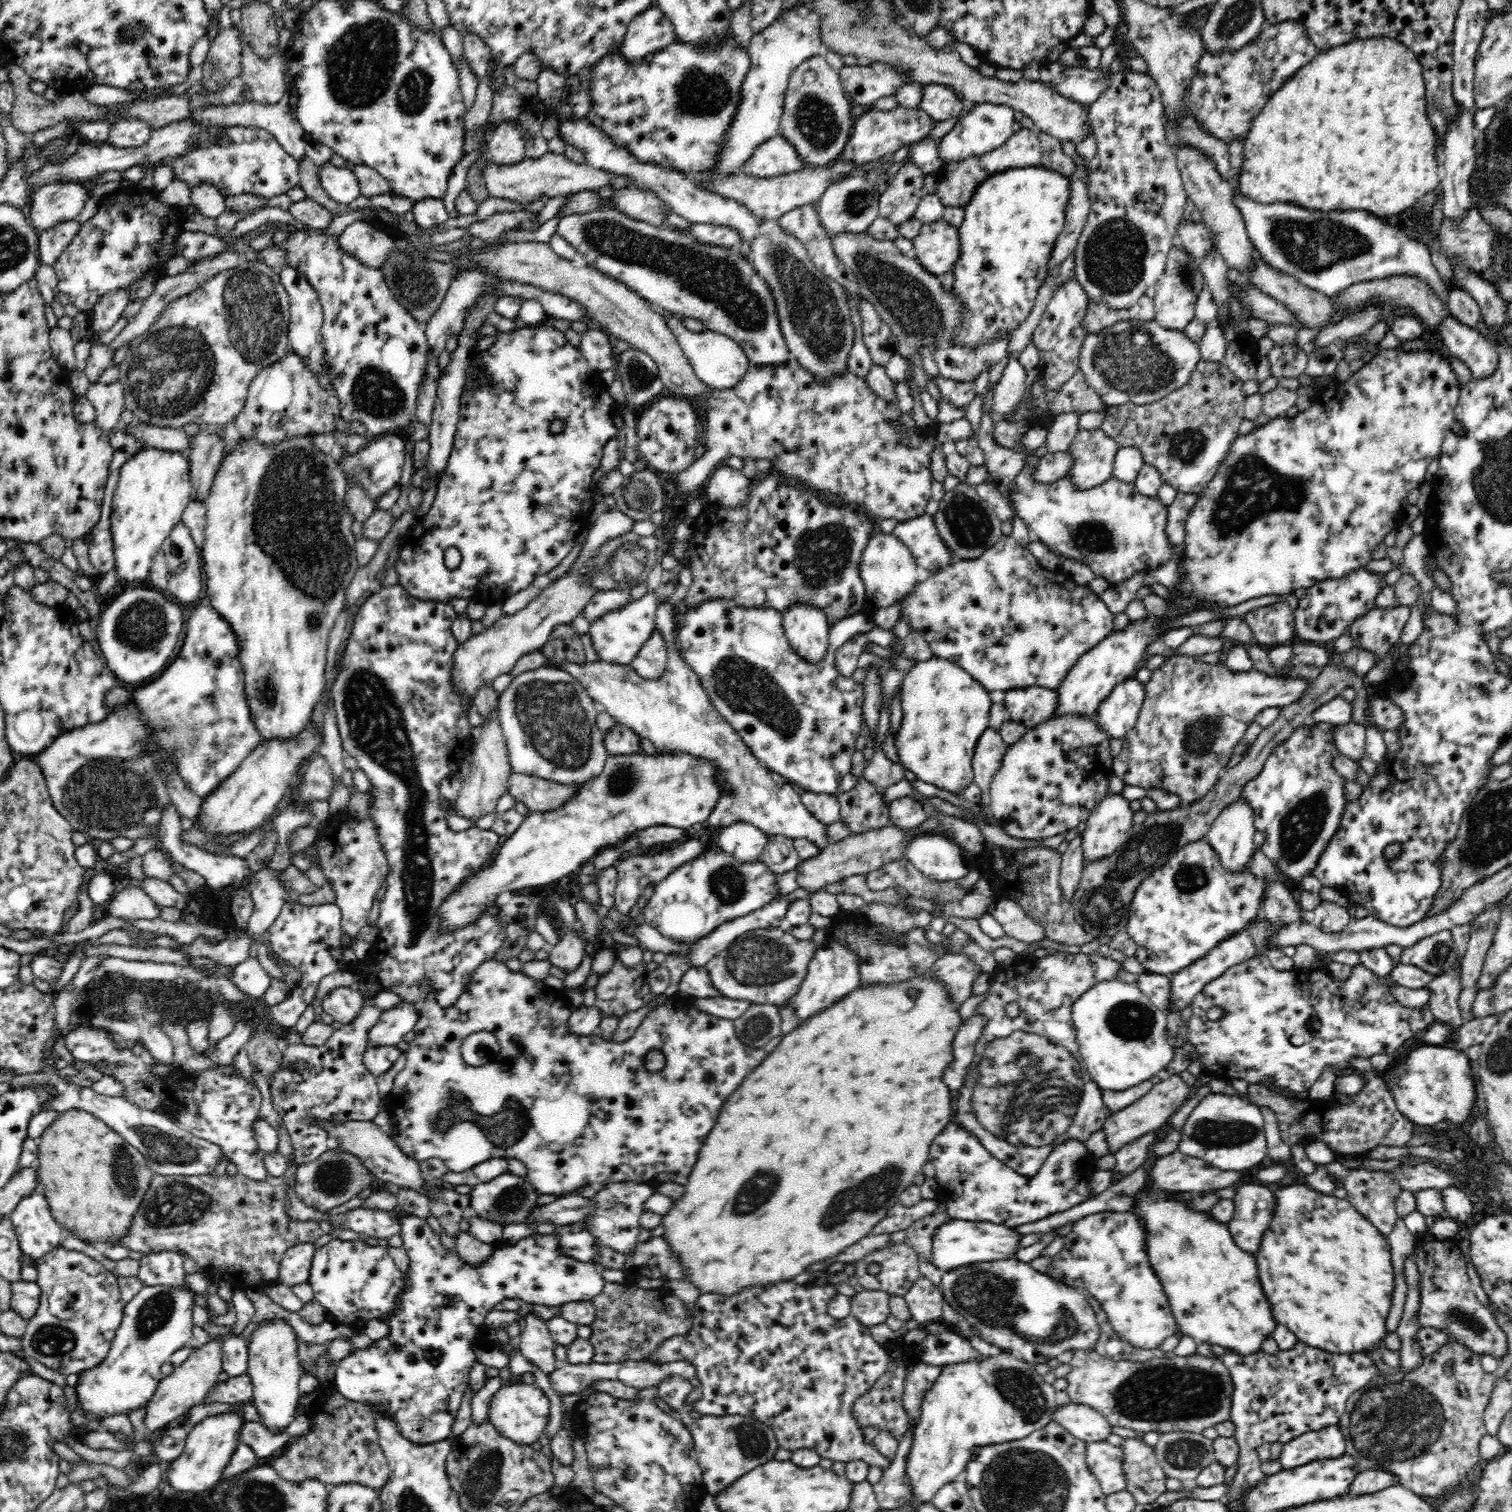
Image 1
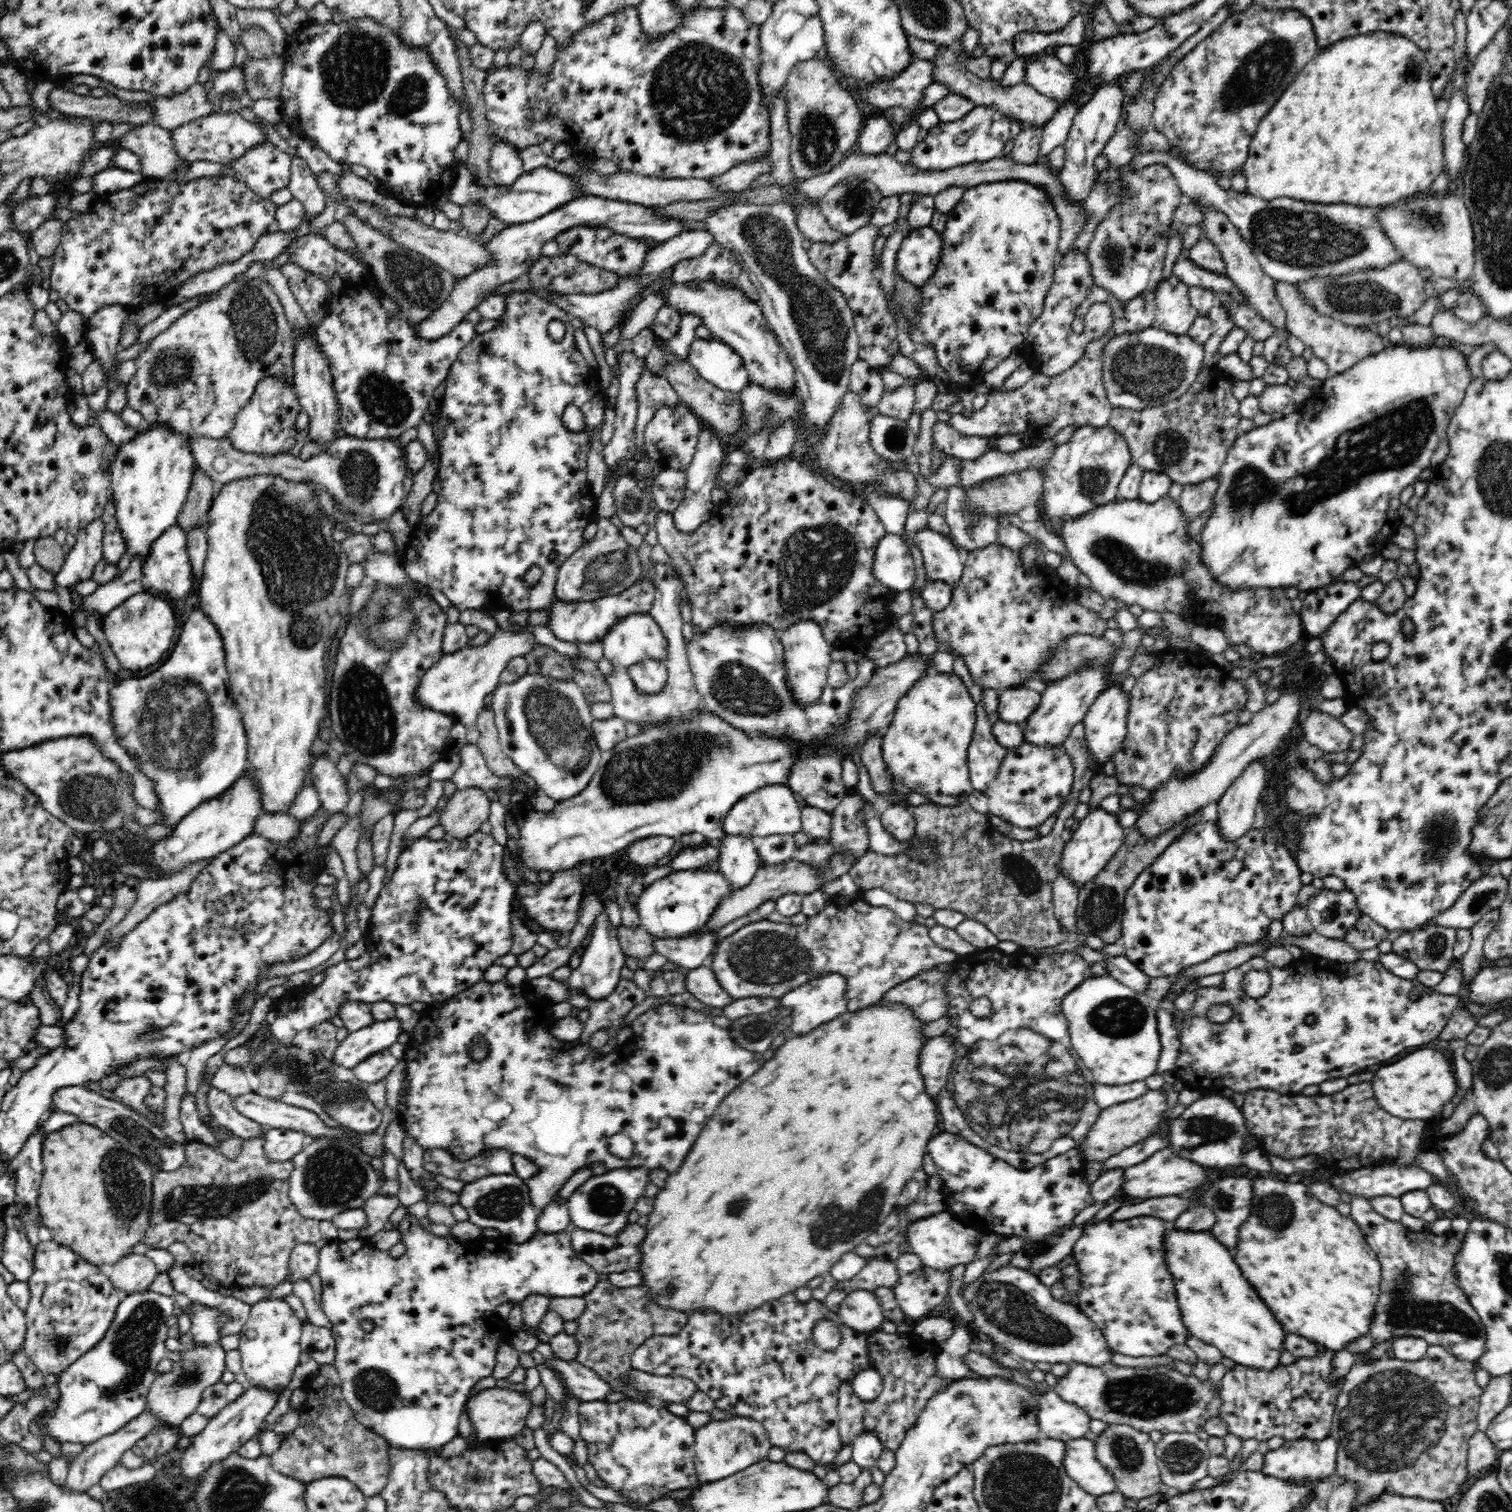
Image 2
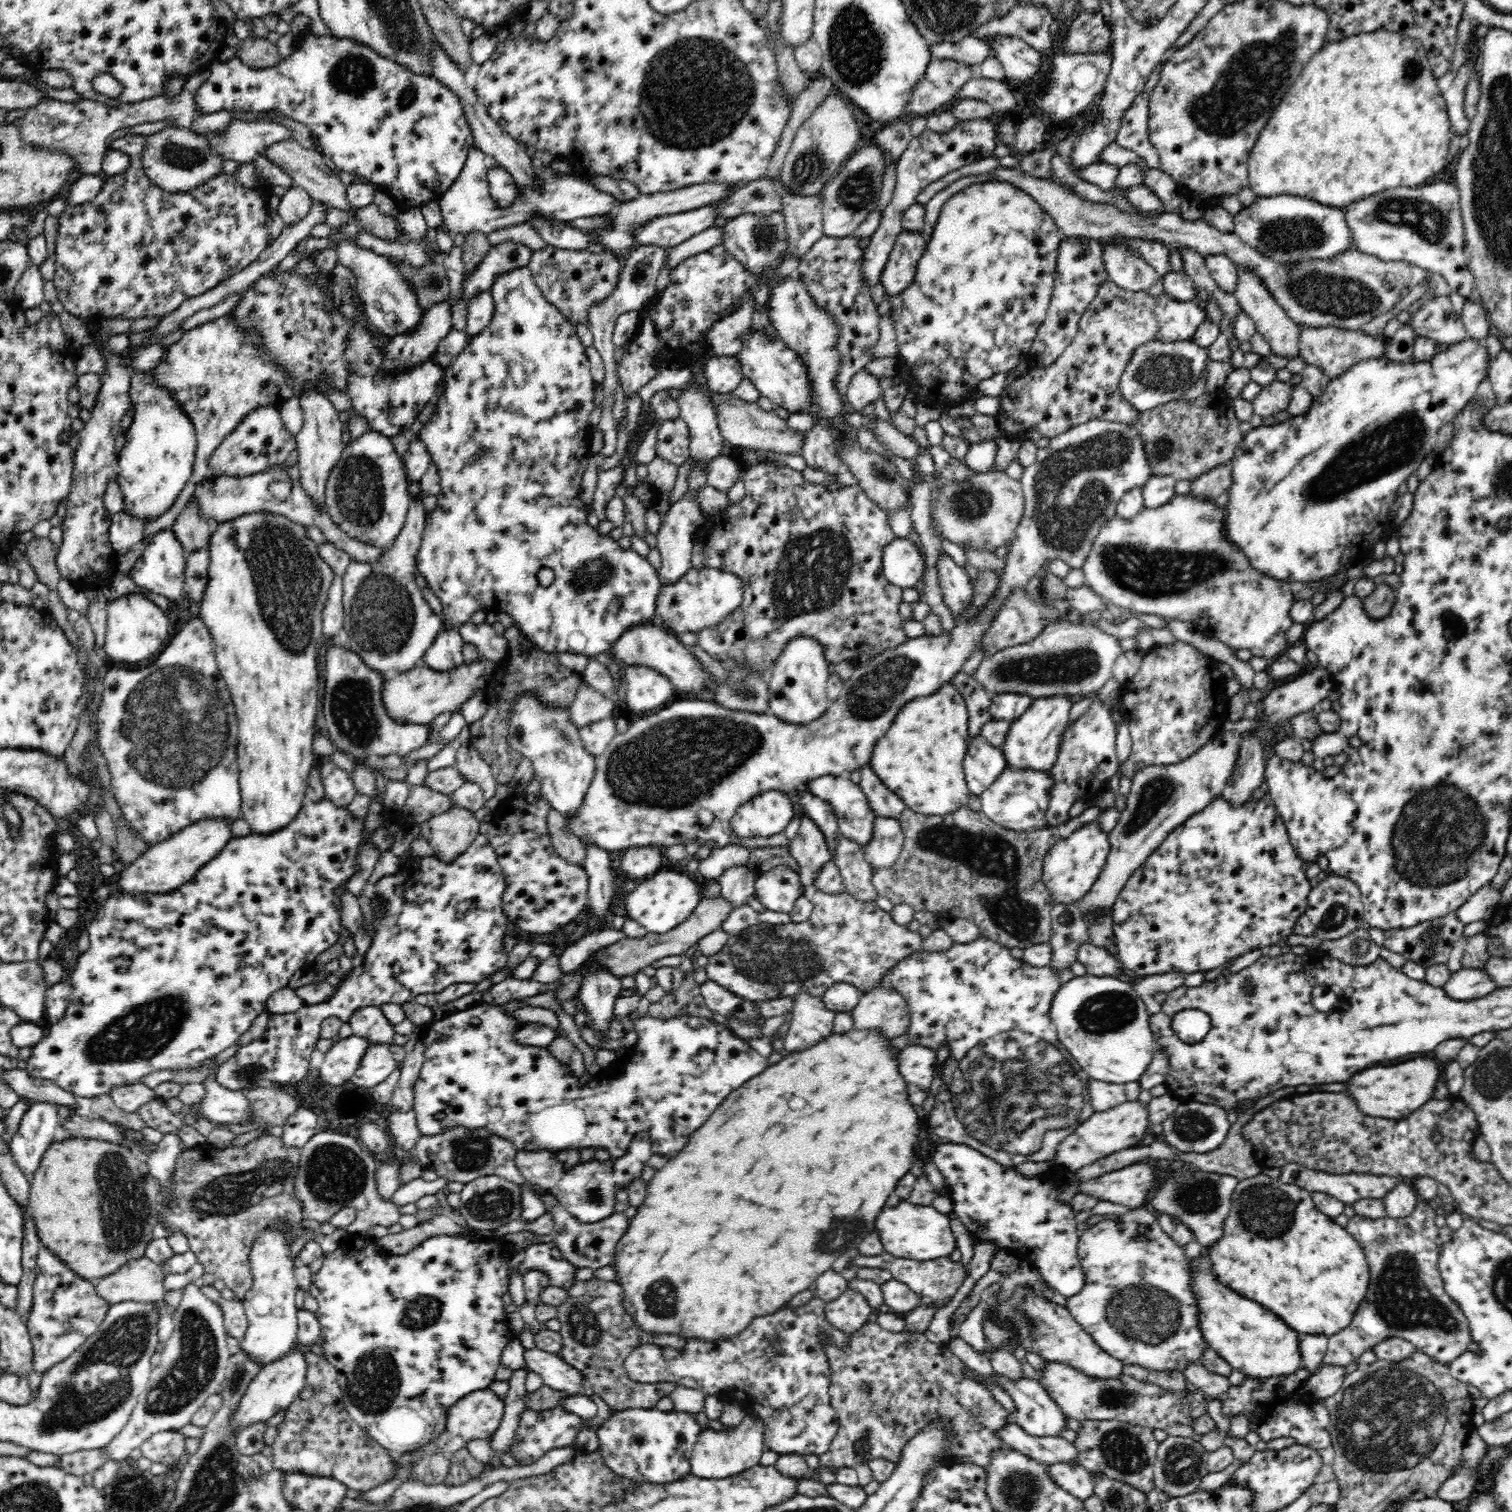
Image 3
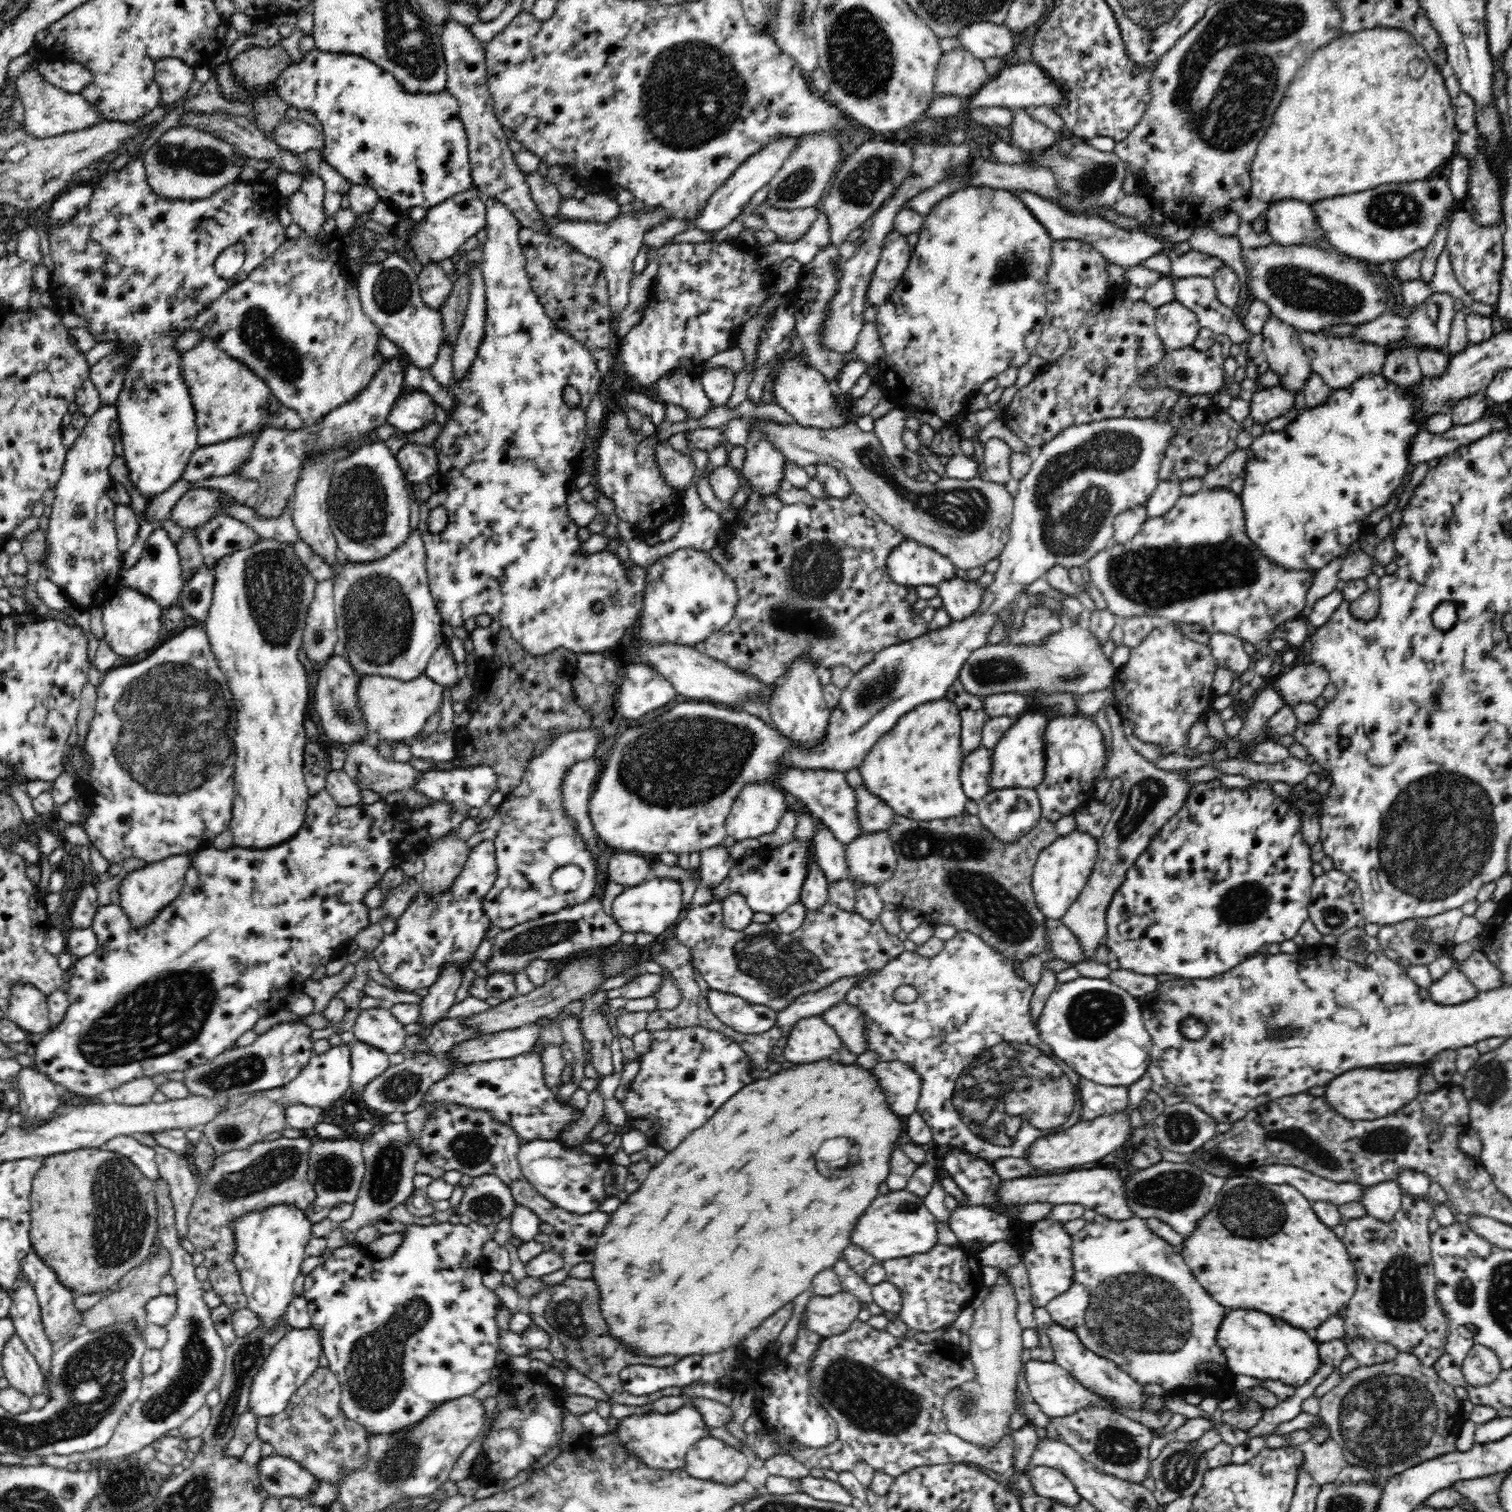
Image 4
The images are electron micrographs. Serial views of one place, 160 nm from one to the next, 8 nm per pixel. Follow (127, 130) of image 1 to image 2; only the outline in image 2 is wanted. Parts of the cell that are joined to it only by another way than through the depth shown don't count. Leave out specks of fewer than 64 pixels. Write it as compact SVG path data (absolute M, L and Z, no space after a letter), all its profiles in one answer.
M152 123L136 126L118 143L118 149L126 149L138 156L141 178L181 180L191 165L178 155L171 131Z

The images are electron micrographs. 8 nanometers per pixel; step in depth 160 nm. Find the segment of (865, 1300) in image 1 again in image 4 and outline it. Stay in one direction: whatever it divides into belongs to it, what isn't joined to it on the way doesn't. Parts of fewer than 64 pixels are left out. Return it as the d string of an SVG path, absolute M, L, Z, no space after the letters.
M840 1291L834 1296L812 1294L805 1305L800 1327L810 1329L822 1338L838 1335L848 1330L865 1306L851 1292Z

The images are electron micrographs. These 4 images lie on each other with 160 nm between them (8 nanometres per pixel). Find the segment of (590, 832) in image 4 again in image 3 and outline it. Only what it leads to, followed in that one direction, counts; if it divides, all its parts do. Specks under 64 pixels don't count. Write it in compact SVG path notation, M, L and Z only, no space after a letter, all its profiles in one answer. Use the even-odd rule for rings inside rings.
M520 694L518 696L518 702L514 704L514 711L509 714L509 733L508 742L518 751L523 754L524 757L529 758L532 761L535 776L540 779L541 791L543 797L548 800L551 806L556 809L566 820L572 820L579 814L580 807L582 806L584 797L588 792L588 787L595 778L596 767L599 760L582 745L582 739L578 735L579 728L572 724L572 719L568 715L569 710L551 710L551 708L545 708L537 698L534 696L527 696L527 694ZM584 843L585 858L583 859L583 867L589 876L589 904L596 916L602 918L608 908L610 901L614 896L615 875L610 868L609 851L600 849L598 845Z

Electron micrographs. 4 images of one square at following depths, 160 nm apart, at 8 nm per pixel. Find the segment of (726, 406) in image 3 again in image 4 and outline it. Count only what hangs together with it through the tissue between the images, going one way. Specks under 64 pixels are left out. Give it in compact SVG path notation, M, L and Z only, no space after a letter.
M776 421L759 428L771 440L788 463L801 467L828 464L837 468L852 485L853 492L880 518L900 531L906 539L916 540L948 558L955 569L970 571L998 559L1010 536L1013 499L1004 485L988 480L940 478L934 484L918 482L894 467L878 437L848 423L832 430L801 427L794 422L782 425Z

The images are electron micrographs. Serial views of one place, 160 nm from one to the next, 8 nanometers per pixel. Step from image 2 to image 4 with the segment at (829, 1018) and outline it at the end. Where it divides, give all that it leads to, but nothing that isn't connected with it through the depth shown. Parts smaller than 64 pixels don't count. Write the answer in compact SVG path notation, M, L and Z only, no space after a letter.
M820 1015L799 1020L790 1027L788 1044L780 1052L793 1066L835 1058L843 1042Z

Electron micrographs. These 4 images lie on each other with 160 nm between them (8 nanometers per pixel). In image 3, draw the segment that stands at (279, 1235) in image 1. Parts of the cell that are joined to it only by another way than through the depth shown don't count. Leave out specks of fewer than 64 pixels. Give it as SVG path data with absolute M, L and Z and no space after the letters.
M271 1134L262 1135L244 1146L223 1149L206 1142L196 1150L183 1150L177 1156L172 1178L175 1199L169 1207L163 1208L161 1220L172 1230L186 1235L189 1247L195 1252L197 1261L204 1265L205 1272L222 1280L225 1288L233 1291L236 1301L242 1302L246 1292L252 1288L248 1254L260 1230L268 1224L280 1224L282 1220L296 1226L303 1219L303 1210L295 1195L296 1168L300 1157L300 1148L284 1144L281 1138Z

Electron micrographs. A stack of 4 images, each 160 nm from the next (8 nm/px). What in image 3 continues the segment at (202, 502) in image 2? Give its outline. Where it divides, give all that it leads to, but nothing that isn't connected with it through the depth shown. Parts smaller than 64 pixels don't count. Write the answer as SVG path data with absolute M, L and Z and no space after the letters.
M188 501L186 508L176 518L172 529L180 545L184 547L185 557L190 553L208 550L210 533L208 533L208 523L200 517L198 505L194 501Z

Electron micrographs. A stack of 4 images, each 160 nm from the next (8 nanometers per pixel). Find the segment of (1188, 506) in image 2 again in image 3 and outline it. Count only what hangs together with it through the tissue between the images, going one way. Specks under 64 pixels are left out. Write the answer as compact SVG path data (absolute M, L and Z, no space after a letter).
M1230 463L1218 465L1205 472L1196 480L1191 481L1190 496L1216 500L1218 496L1227 492L1233 483L1232 467Z

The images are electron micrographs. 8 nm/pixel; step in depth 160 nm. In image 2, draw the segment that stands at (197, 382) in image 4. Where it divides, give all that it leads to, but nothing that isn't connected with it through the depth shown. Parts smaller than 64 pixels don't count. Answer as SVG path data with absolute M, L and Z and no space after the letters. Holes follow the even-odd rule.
M259 277L232 281L199 306L175 320L136 358L137 371L127 384L128 407L140 412L144 422L161 422L190 439L227 437L241 408L249 403L257 384L268 377L293 382L295 337L272 286ZM135 555L131 558L128 569L121 571L111 582L99 586L92 596L81 598L71 592L73 610L103 615L125 602L130 596L143 592L142 564L143 558Z

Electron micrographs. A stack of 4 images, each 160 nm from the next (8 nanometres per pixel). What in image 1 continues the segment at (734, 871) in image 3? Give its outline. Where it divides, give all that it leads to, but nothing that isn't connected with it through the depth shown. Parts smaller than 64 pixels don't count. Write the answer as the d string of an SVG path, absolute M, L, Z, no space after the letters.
M744 822L722 827L718 833L717 841L720 851L742 864L760 861L759 856L769 838L758 827Z

